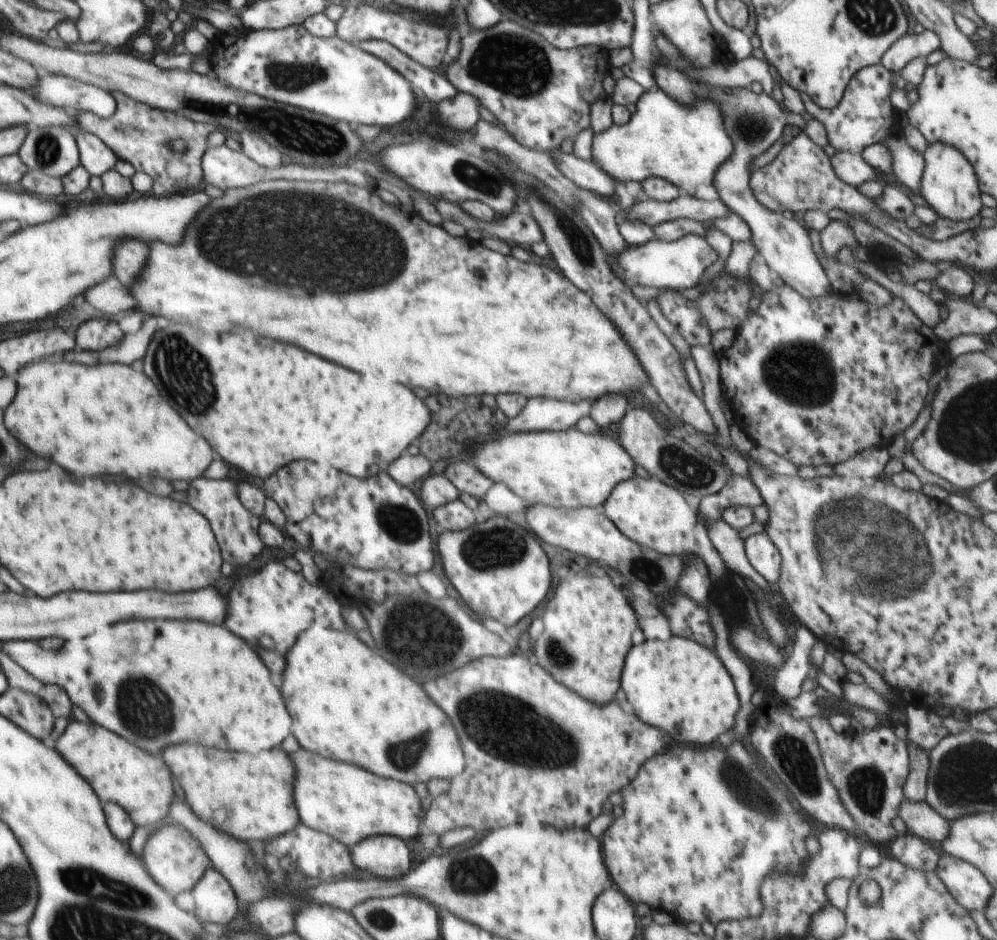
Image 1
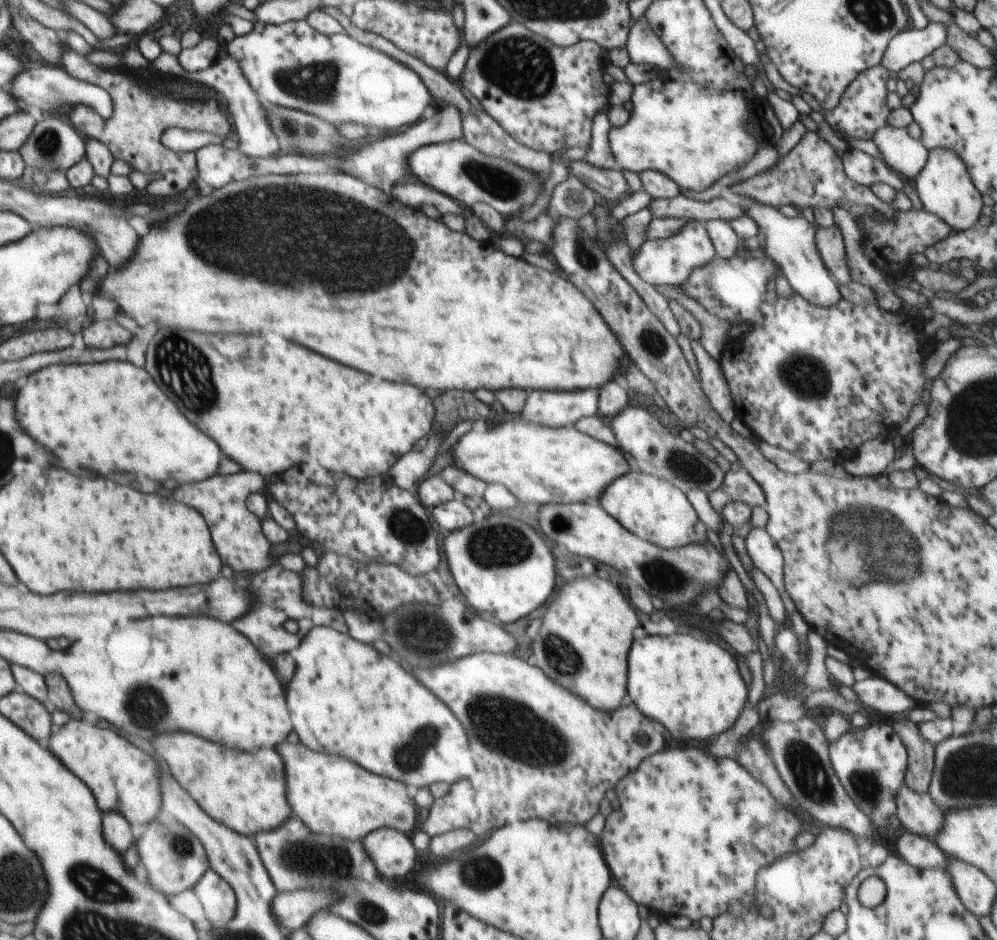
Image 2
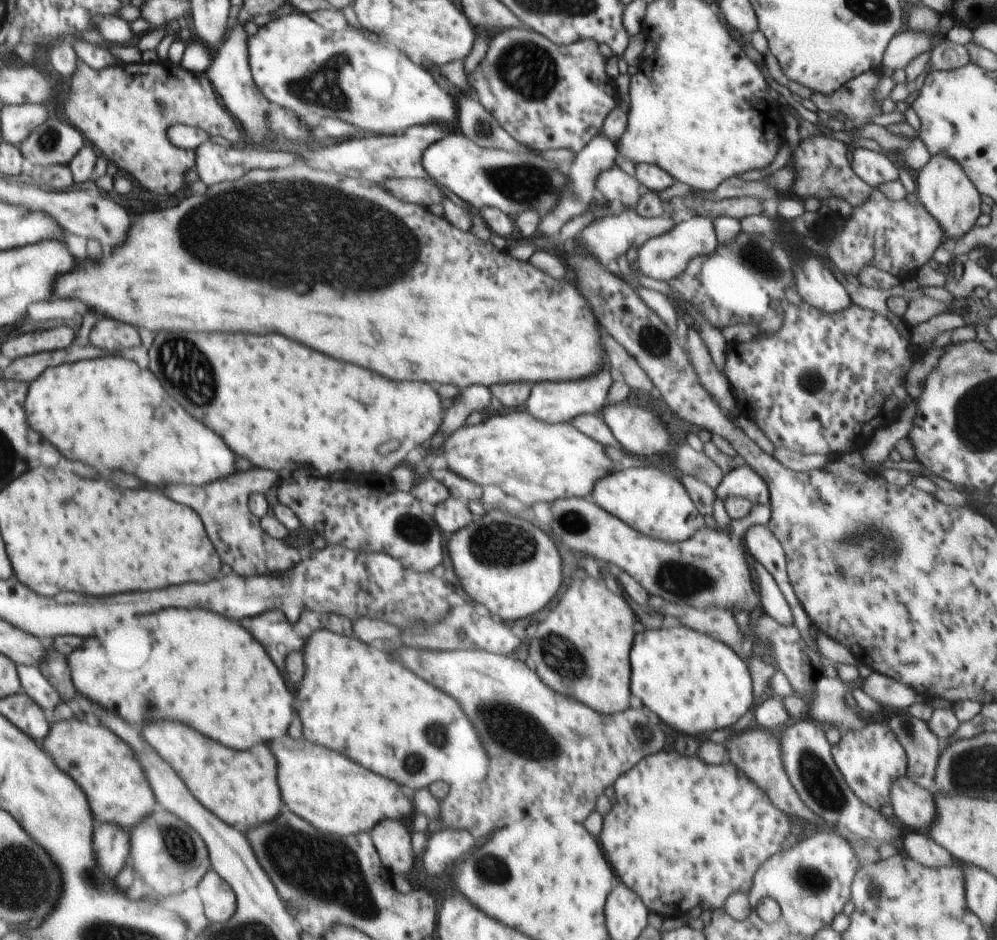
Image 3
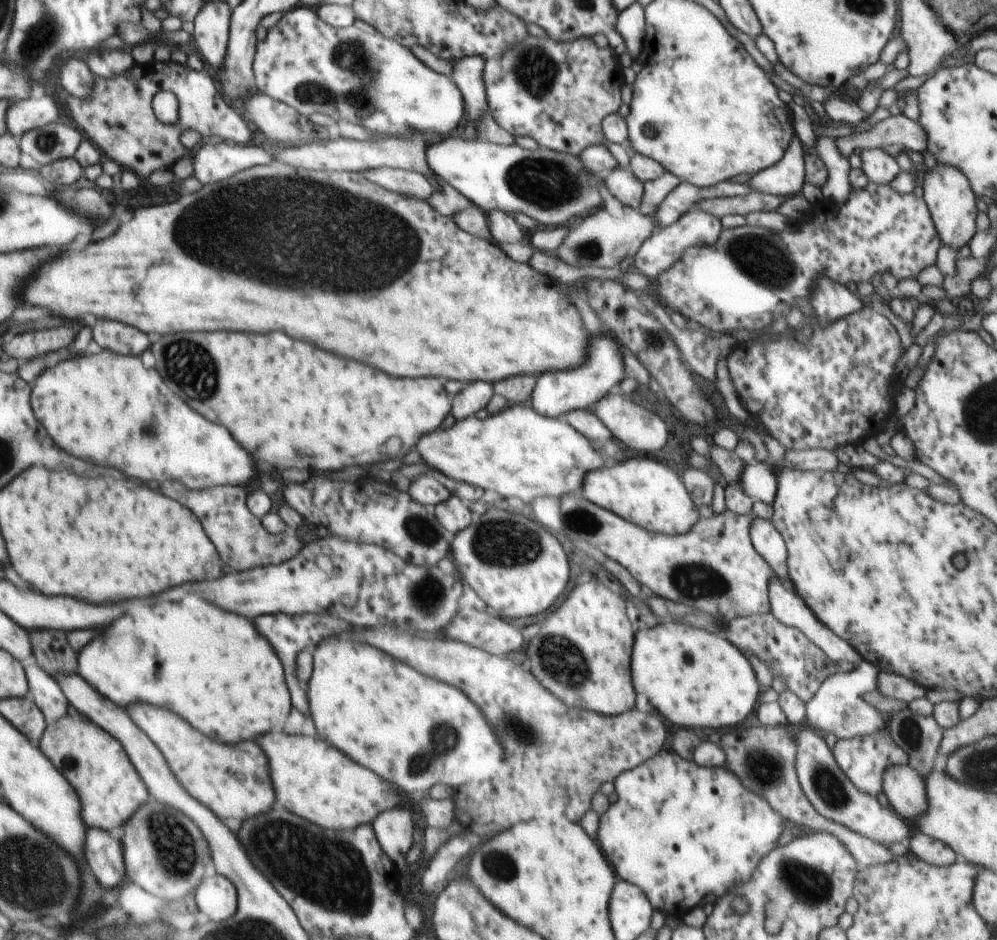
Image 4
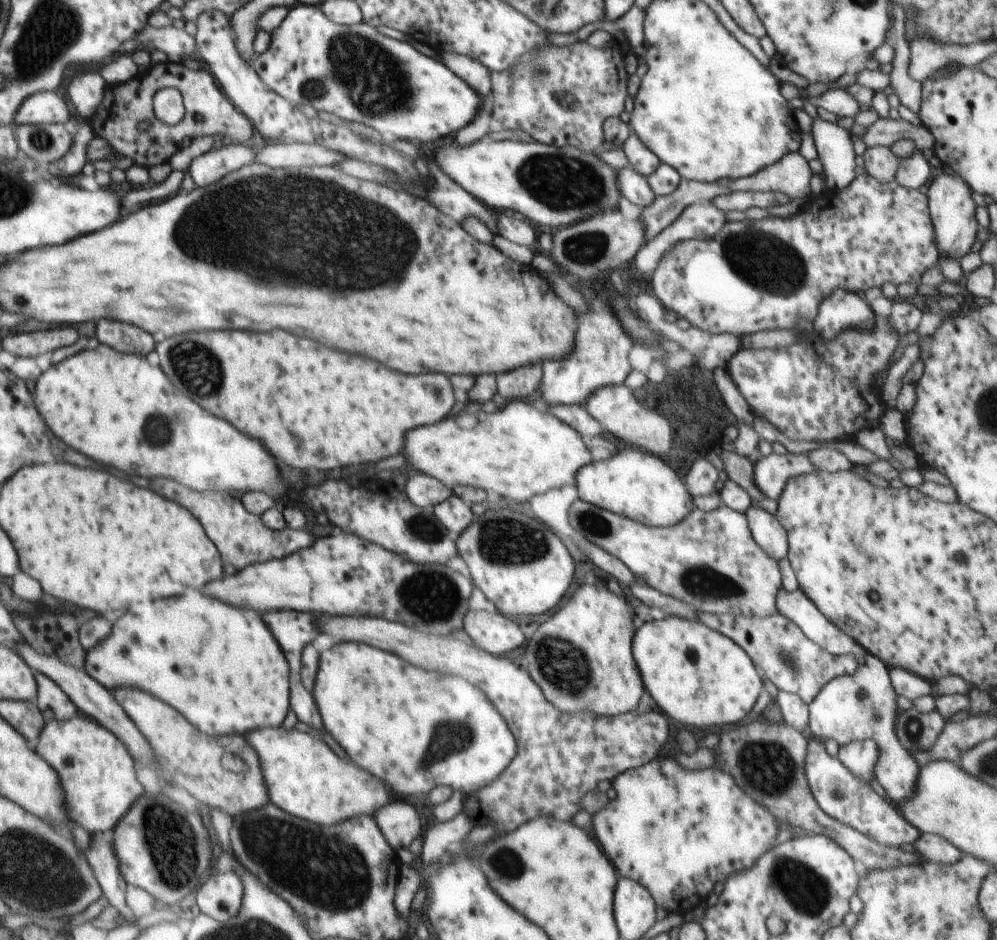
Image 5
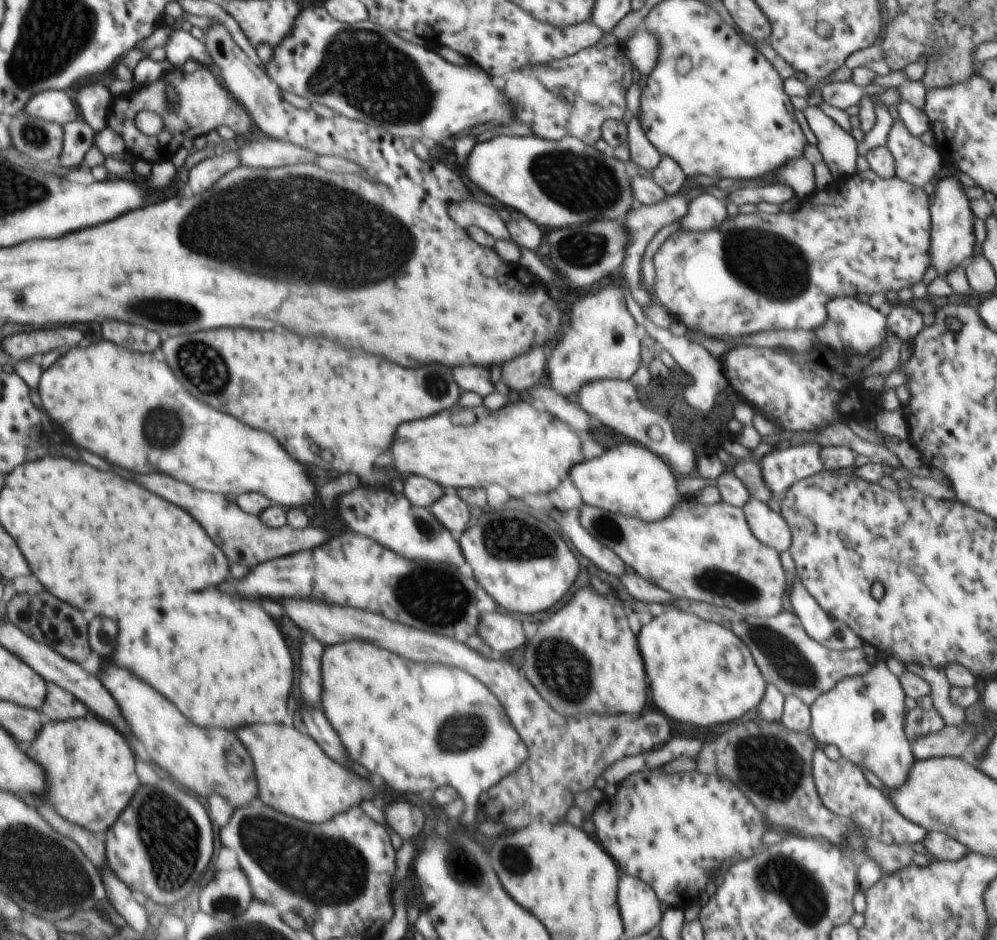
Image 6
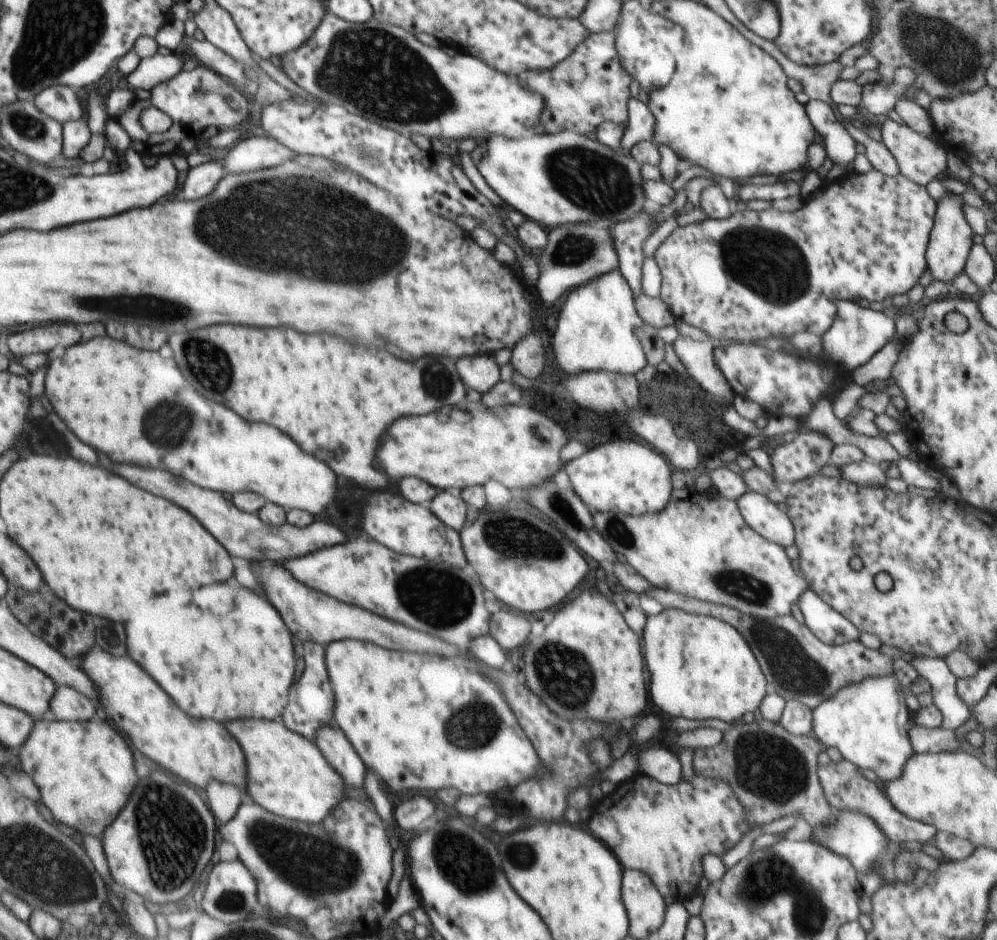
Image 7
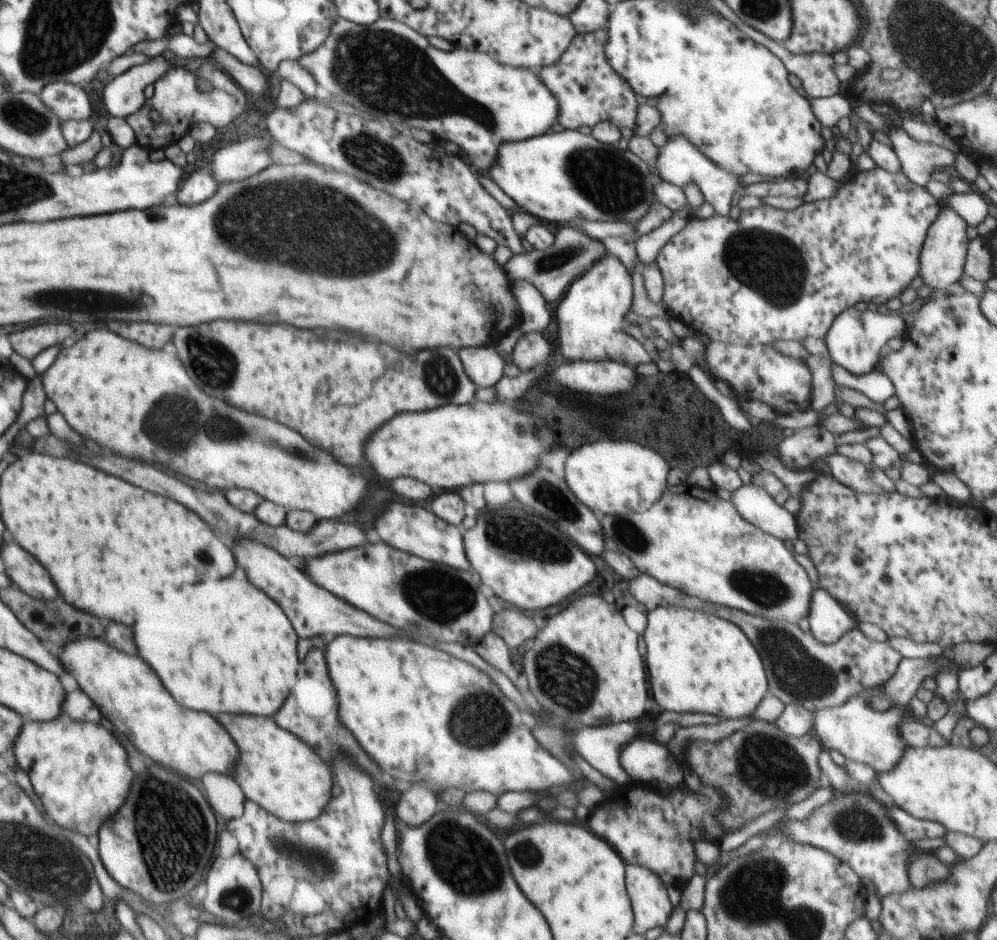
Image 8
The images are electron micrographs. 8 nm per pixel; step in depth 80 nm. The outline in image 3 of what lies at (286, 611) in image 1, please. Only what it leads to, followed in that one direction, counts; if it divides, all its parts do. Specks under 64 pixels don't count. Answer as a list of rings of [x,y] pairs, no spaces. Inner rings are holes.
[[[274,608],[274,610],[268,610],[268,612],[262,612],[258,616],[252,616],[252,618],[246,618],[246,620],[240,620],[240,624],[264,646],[264,650],[268,652],[268,656],[272,658],[272,662],[276,662],[276,666],[280,666],[280,672],[284,674],[284,658],[292,652],[292,650],[302,650],[304,642],[311,637],[311,634],[318,629],[328,629],[336,634],[342,634],[344,636],[354,636],[352,621],[341,614],[318,614],[316,611],[302,611],[296,624],[290,624],[284,616],[284,612],[280,608]]]

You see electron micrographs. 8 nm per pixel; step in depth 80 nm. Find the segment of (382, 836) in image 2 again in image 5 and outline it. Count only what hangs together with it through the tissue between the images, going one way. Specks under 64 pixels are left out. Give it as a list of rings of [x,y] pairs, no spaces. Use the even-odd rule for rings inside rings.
[[[392,802],[379,809],[373,817],[386,843],[394,850],[408,849],[420,834],[420,820],[416,810],[406,802]]]

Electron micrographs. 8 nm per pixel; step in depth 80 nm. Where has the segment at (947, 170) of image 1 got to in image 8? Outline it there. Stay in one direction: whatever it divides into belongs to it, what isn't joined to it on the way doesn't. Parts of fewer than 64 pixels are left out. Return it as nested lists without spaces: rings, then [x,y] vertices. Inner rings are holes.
[[[943,203],[936,220],[928,229],[923,249],[920,253],[919,274],[923,284],[930,286],[939,294],[946,292],[946,288],[958,282],[965,267],[967,250],[969,247],[968,224],[956,211]]]

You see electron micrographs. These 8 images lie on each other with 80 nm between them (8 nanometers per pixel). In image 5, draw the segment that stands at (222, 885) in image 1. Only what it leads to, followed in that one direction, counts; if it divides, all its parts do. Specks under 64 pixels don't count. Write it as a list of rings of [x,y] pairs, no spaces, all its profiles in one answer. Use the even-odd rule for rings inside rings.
[[[234,870],[214,873],[214,876],[208,874],[202,884],[198,887],[197,896],[197,904],[202,914],[210,916],[217,923],[228,922],[238,915],[243,898],[243,885]]]

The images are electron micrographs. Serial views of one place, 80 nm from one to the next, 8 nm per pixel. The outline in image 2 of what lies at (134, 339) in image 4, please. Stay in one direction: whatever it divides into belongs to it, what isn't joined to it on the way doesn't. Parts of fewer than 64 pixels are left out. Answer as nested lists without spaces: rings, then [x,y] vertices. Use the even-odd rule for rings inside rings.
[[[98,320],[87,328],[79,328],[84,344],[87,347],[110,348],[116,344],[124,344],[130,340],[130,332],[124,330],[116,320]]]

